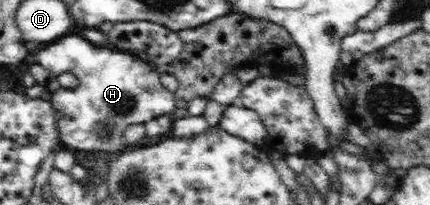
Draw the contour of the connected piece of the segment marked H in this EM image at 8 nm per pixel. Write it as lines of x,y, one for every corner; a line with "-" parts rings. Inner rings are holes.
77,35
63,37
39,51
35,63
49,71
45,90
61,115
58,130
64,147
81,151
119,151
126,141
123,130
127,125
145,124
176,110
174,93
163,87
160,75
147,62
135,55
131,57
127,53
95,47
-
63,74
73,74
78,81
77,87
61,86
58,78

